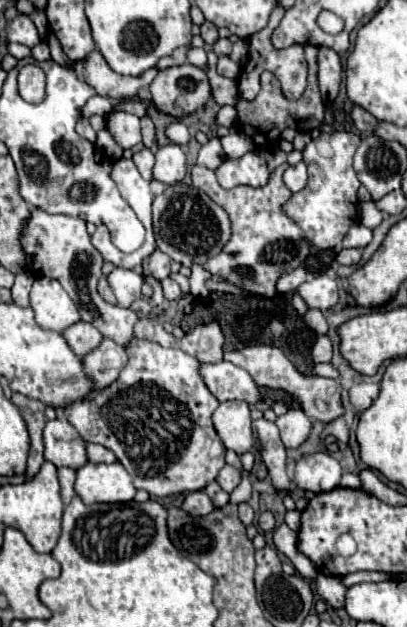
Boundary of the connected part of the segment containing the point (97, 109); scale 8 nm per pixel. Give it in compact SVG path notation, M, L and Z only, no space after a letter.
M94 95L88 99L88 103L82 109L84 117L92 117L92 115L102 115L106 117L112 111L112 99L102 97L102 95Z

